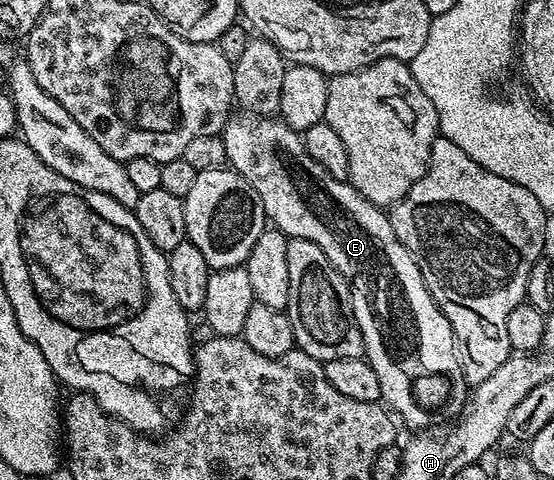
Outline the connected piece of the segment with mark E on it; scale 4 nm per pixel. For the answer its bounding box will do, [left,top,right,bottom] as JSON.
[220,114,467,427]

